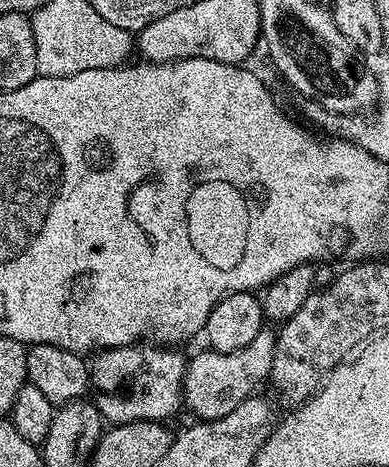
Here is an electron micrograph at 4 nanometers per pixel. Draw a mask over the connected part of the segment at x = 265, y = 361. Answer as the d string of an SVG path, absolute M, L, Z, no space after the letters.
M265 329L237 353L217 353L202 349L195 356L187 359L187 368L183 374L183 402L186 410L191 410L196 420L211 420L225 417L237 405L254 396L262 383L268 382L273 353L275 352L276 332Z

